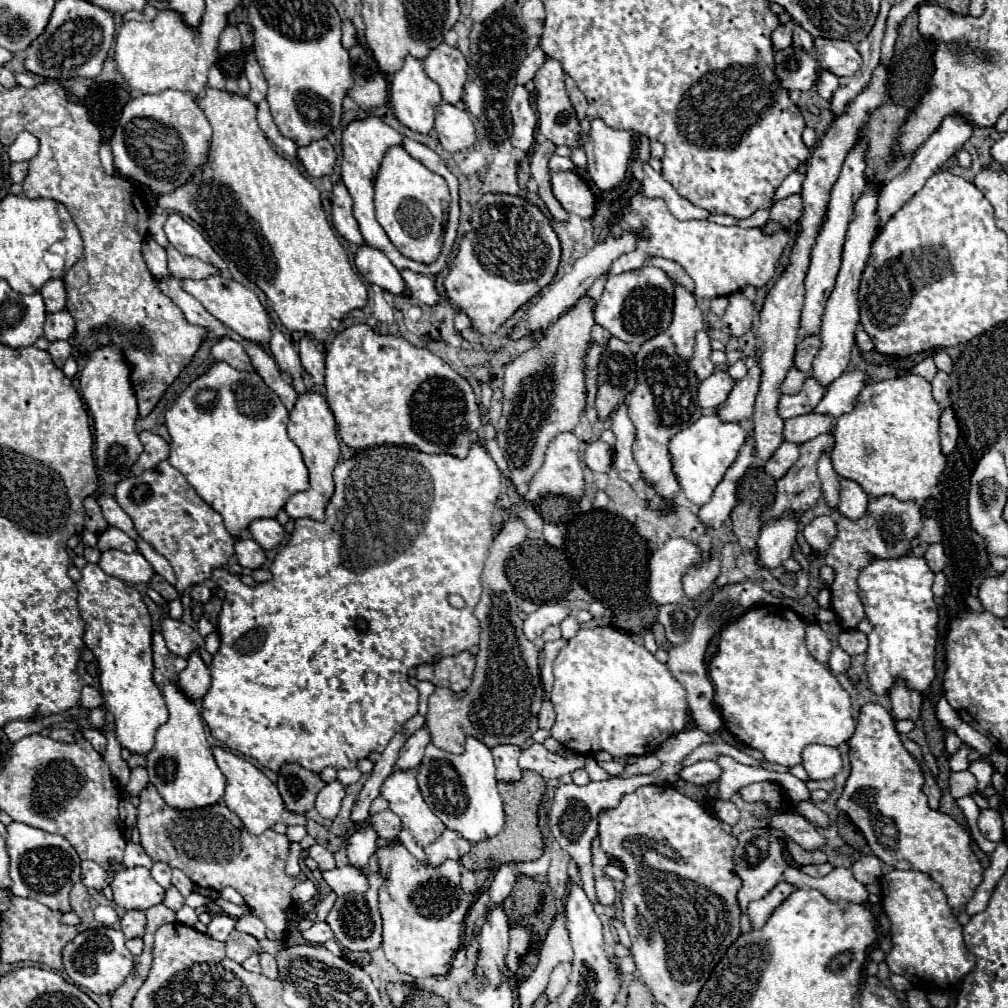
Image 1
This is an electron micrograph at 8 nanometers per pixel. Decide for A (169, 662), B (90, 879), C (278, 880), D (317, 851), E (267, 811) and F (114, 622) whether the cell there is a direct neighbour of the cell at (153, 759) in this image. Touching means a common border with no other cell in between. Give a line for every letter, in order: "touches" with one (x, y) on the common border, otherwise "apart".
A: touches (168, 680)
B: apart
C: touches (176, 807)
D: apart
E: touches (221, 771)
F: touches (161, 724)

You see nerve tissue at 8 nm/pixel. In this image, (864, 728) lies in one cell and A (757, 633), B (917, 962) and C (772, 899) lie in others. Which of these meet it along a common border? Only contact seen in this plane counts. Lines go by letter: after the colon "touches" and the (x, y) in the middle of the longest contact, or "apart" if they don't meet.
A: touches (853, 732)
B: touches (936, 882)
C: apart

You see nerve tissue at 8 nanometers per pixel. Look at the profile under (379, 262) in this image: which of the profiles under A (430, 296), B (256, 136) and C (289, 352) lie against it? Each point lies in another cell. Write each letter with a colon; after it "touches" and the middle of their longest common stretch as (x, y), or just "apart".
A: touches (403, 280)
B: touches (362, 277)
C: apart

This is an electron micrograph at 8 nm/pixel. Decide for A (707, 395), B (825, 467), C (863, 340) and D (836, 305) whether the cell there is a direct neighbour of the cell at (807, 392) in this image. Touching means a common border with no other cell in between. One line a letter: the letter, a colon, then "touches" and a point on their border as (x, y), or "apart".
A: apart
B: apart
C: apart
D: touches (816, 381)

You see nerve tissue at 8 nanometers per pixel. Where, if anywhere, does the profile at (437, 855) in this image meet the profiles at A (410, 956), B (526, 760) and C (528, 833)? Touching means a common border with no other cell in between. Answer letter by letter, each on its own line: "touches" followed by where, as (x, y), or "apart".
A: touches (441, 862)
B: apart
C: touches (467, 852)

